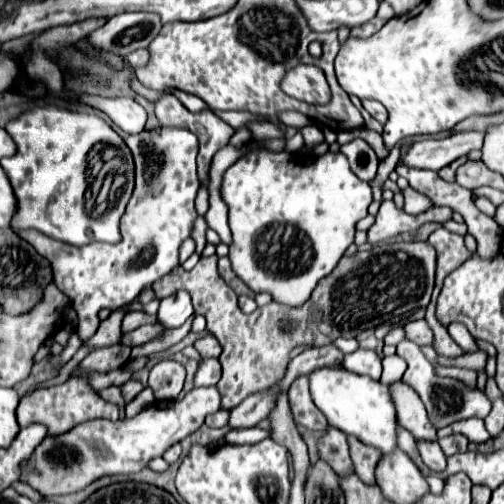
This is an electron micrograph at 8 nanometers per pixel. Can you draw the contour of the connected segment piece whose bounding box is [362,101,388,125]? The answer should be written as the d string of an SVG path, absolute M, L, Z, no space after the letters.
M362 101L362 105L364 105L364 109L366 109L376 121L380 121L382 125L386 123L388 113L386 113L386 107L384 107L382 103L378 103L378 101Z

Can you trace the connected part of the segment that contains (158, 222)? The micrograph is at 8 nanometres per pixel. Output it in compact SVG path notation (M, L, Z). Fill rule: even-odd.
M156 129L156 131L142 131L138 135L130 135L126 139L130 147L134 163L136 163L136 189L129 200L126 213L120 221L122 241L116 245L110 243L90 243L84 247L74 247L56 239L46 237L40 231L18 231L22 239L26 239L42 257L46 257L52 265L54 283L56 287L72 299L76 315L78 315L78 337L80 341L90 339L98 329L98 311L100 309L120 309L134 301L134 297L144 289L150 287L152 281L170 273L178 265L178 247L184 239L190 237L192 223L196 219L194 199L198 193L198 175L196 175L196 155L198 155L198 139L188 129Z

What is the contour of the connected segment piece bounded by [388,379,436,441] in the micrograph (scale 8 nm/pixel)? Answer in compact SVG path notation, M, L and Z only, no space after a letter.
M394 381L388 385L392 393L392 401L396 405L396 419L398 423L408 429L416 439L428 439L436 441L436 429L432 427L428 413L418 397L416 391L410 389L410 385L404 385L404 381Z

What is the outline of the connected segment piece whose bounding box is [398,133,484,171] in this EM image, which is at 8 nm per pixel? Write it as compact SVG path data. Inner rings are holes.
M458 133L446 139L420 139L408 147L408 153L400 157L398 165L438 171L472 149L480 149L482 141L484 133Z

